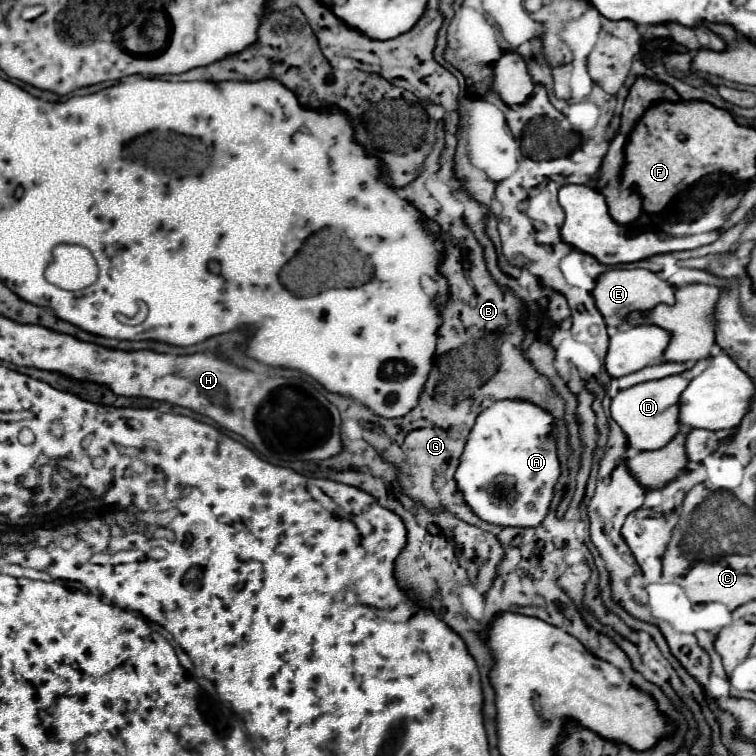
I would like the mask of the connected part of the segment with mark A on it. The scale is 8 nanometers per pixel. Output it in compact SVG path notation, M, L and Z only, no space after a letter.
M503 399L495 401L487 407L475 421L459 469L455 473L459 491L465 497L465 503L479 515L483 521L501 525L501 527L537 527L549 513L549 505L553 499L553 487L561 475L561 465L557 457L557 441L555 441L555 417L539 405L531 405L531 401L523 399Z

